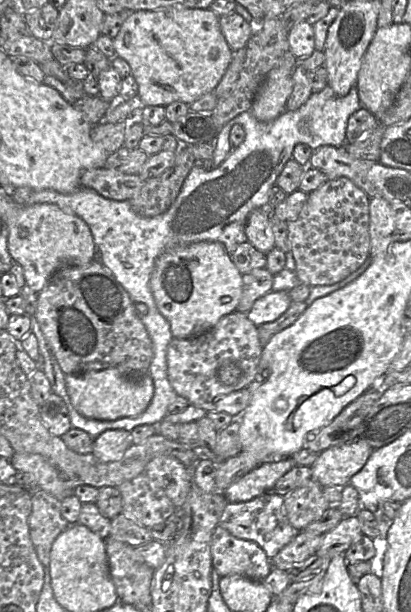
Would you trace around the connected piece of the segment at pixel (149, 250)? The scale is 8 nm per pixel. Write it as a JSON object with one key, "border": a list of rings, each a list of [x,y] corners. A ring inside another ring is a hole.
{"border":[[[328,85],[326,86],[322,91],[320,92],[314,92],[308,99],[308,101],[302,105],[299,109],[294,111],[286,110],[284,113],[282,113],[278,118],[271,122],[261,122],[255,118],[255,116],[252,114],[251,111],[246,111],[241,114],[239,114],[237,117],[231,120],[231,125],[234,124],[240,124],[244,131],[245,131],[245,139],[239,145],[237,148],[233,149],[232,152],[229,154],[229,156],[214,170],[211,170],[212,163],[213,163],[213,154],[211,155],[211,162],[210,160],[206,161],[198,161],[195,160],[195,166],[192,168],[190,173],[188,174],[187,178],[185,179],[183,186],[181,188],[181,191],[179,195],[177,196],[174,203],[170,206],[170,208],[163,214],[155,216],[155,217],[143,217],[136,213],[134,209],[132,208],[129,201],[117,201],[105,198],[101,196],[99,193],[97,193],[95,190],[90,188],[80,188],[76,190],[73,193],[70,194],[63,194],[51,189],[44,189],[40,191],[33,191],[29,201],[25,205],[33,205],[37,203],[51,203],[55,204],[58,207],[60,207],[62,210],[64,210],[67,213],[76,215],[80,217],[85,223],[89,226],[94,242],[97,247],[98,251],[98,261],[100,261],[104,266],[106,266],[115,276],[115,278],[118,280],[118,282],[126,289],[126,291],[130,294],[133,302],[136,303],[145,303],[149,307],[149,313],[154,313],[155,307],[155,298],[151,289],[151,277],[155,270],[156,264],[158,259],[167,251],[171,251],[174,248],[182,248],[194,243],[200,243],[200,242],[218,242],[224,245],[227,252],[232,256],[232,254],[235,252],[238,246],[241,244],[248,242],[247,236],[245,234],[245,226],[247,223],[247,219],[250,215],[250,213],[256,209],[269,209],[269,196],[270,191],[274,185],[276,185],[276,180],[278,176],[281,174],[285,164],[292,159],[292,154],[294,147],[297,144],[307,144],[310,146],[313,150],[318,149],[322,146],[335,146],[335,147],[344,147],[347,143],[346,139],[346,128],[347,128],[347,122],[349,117],[356,112],[358,109],[360,109],[362,106],[360,104],[358,91],[355,87],[353,87],[350,92],[345,96],[337,96],[332,88]]]}

